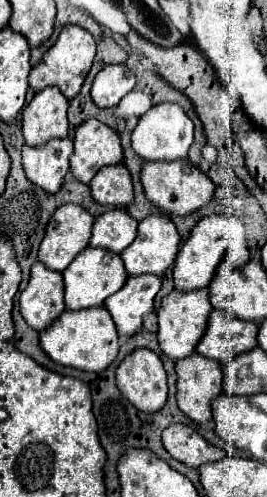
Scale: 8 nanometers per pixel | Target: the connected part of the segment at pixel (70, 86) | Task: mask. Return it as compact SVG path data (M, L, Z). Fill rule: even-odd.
M68 24L62 30L62 34L58 36L58 42L44 54L42 62L36 68L32 68L32 72L30 72L30 86L36 92L40 92L40 90L44 90L48 86L58 86L60 92L66 94L68 100L70 100L70 98L74 98L80 92L80 88L82 88L90 68L92 68L94 56L96 56L96 42L94 42L92 34L86 32L80 26Z

